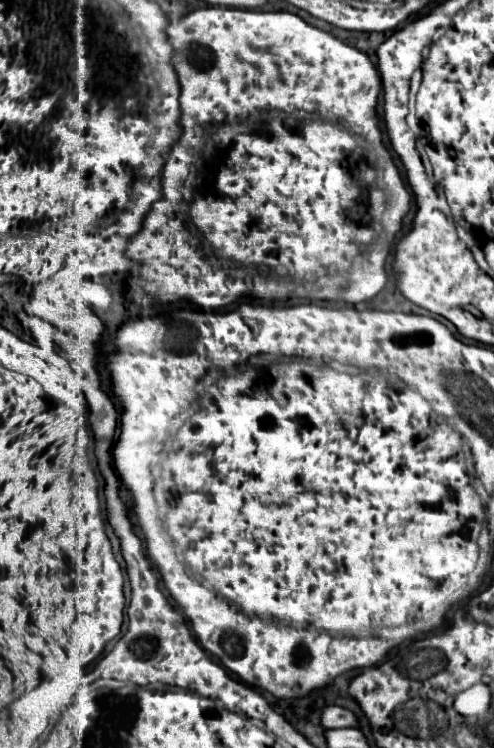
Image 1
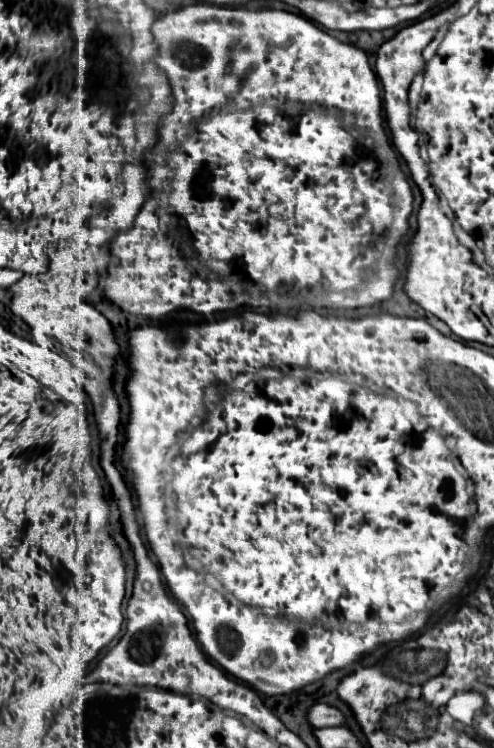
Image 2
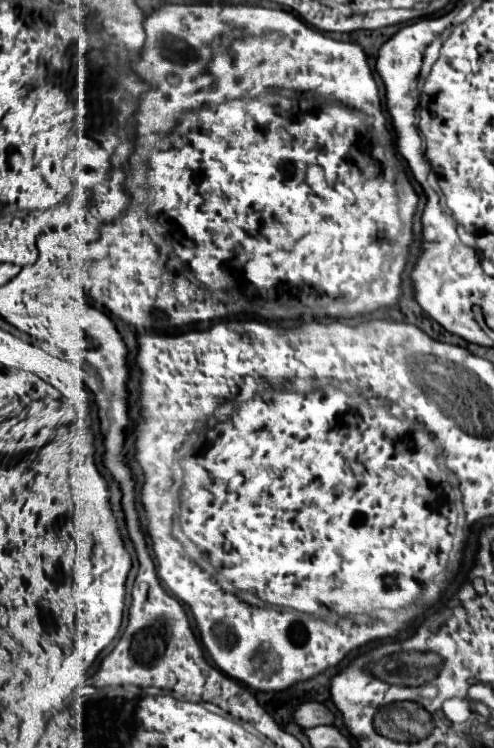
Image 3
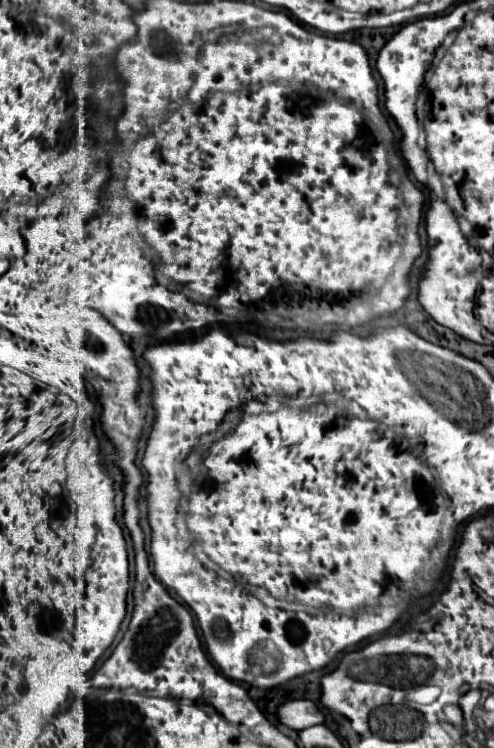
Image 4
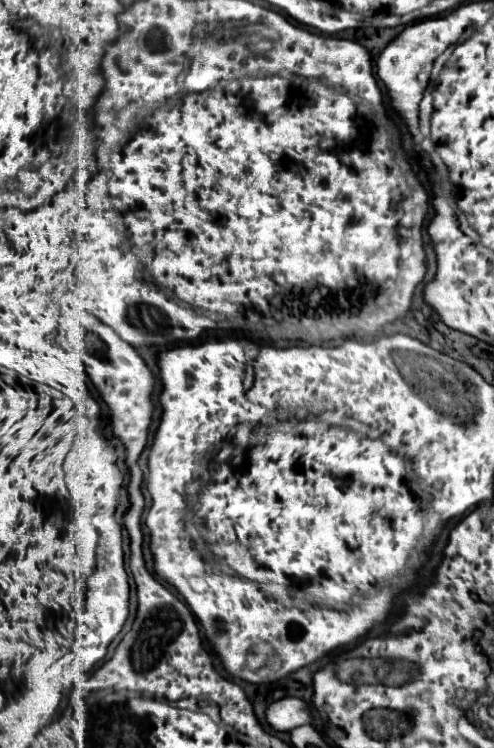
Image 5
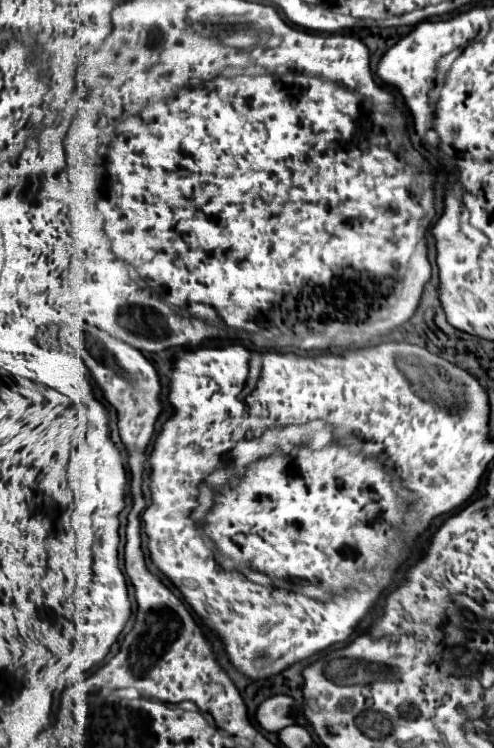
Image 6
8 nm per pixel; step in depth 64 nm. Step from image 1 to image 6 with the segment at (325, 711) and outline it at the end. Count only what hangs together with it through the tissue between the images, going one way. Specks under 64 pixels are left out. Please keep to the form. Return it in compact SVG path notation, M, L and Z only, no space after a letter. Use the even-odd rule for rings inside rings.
M276 694L276 696L270 696L266 698L256 714L254 714L254 720L268 732L278 732L290 724L294 724L294 718L288 714L288 710L292 708L292 698L290 696L282 696L282 694Z

